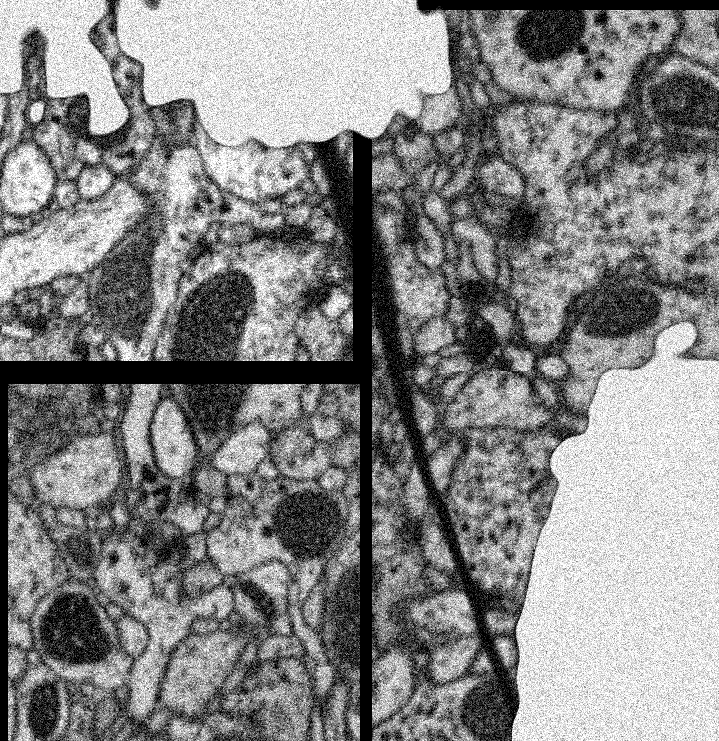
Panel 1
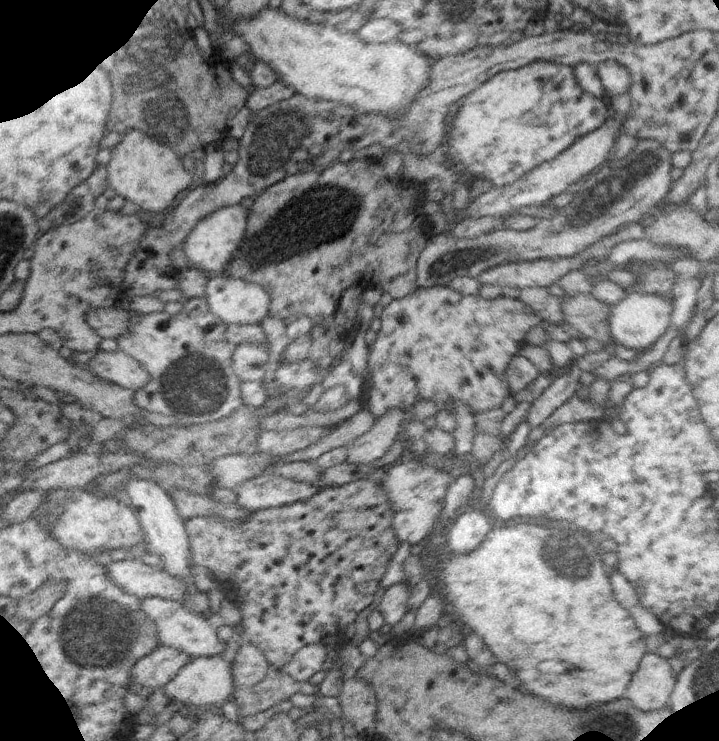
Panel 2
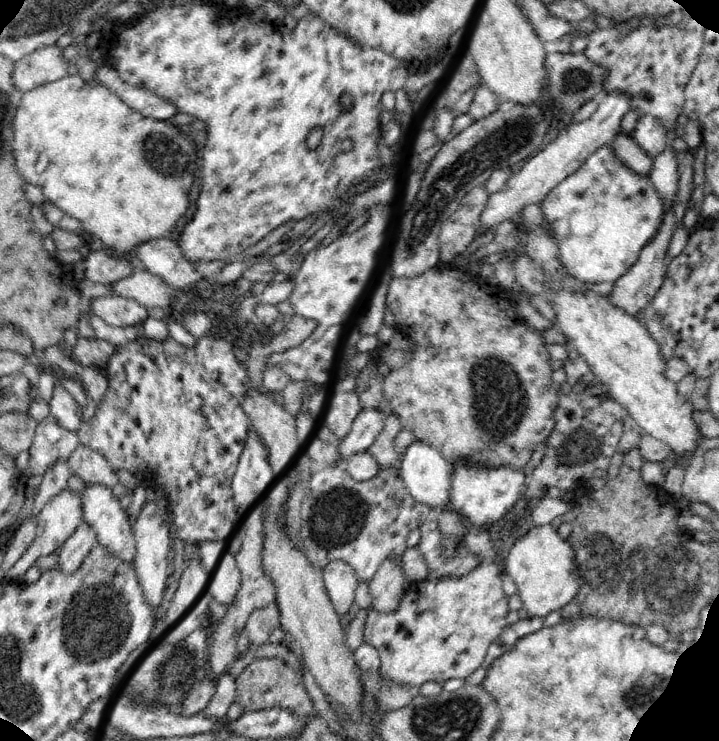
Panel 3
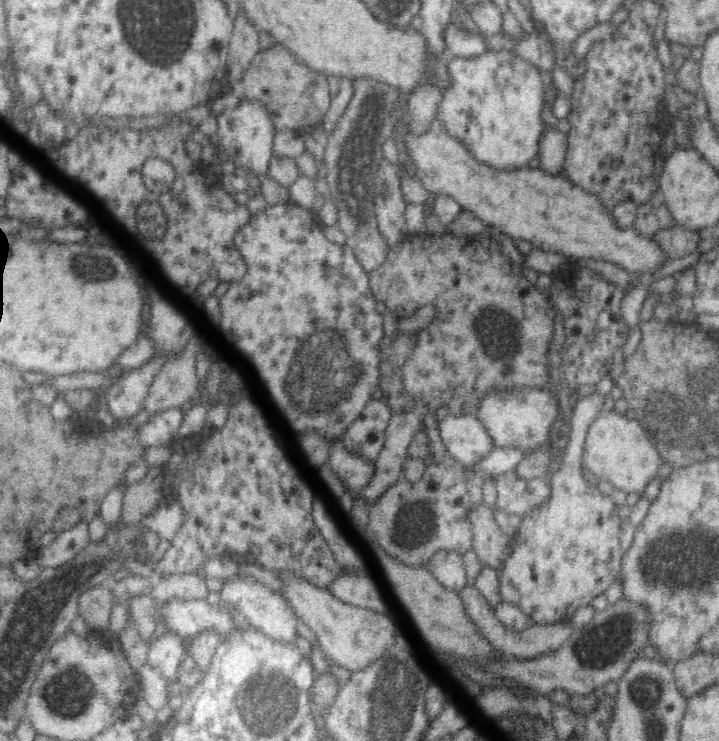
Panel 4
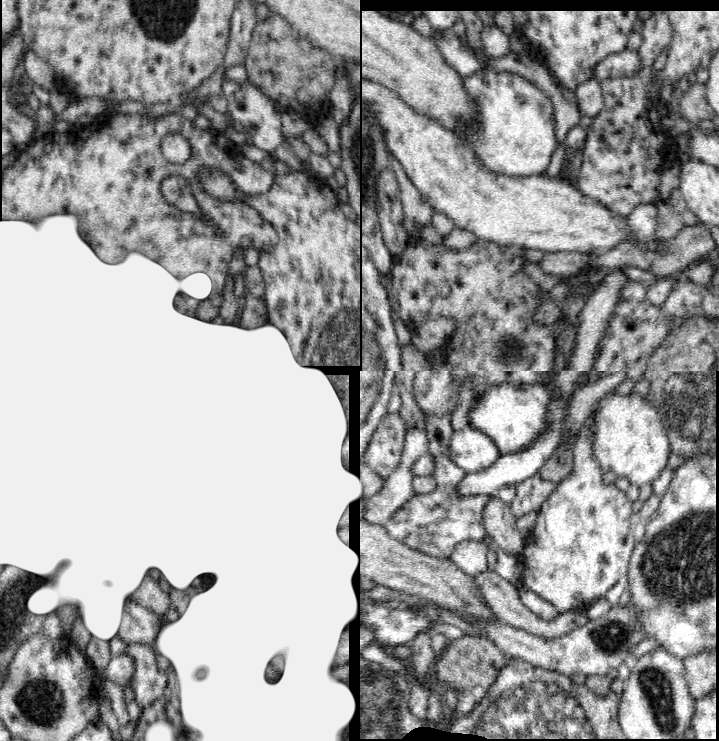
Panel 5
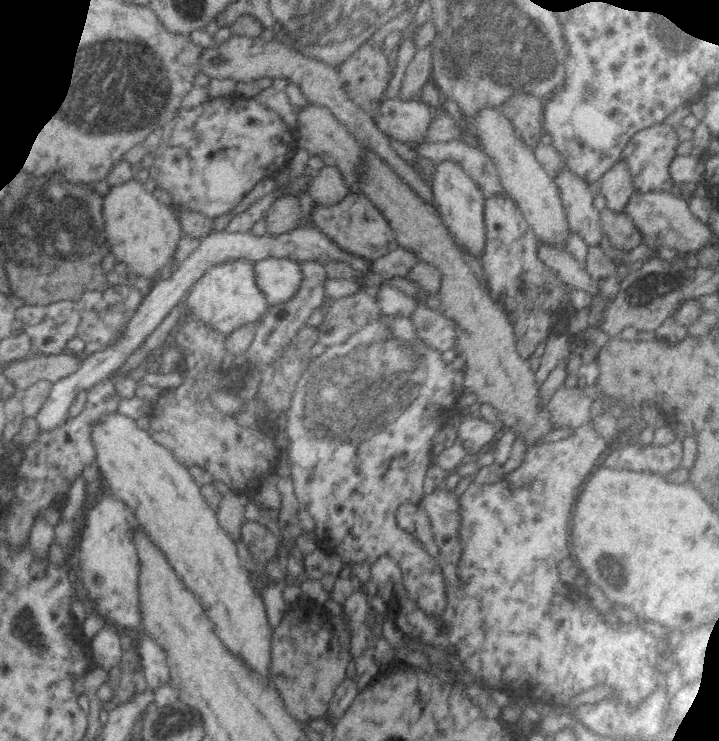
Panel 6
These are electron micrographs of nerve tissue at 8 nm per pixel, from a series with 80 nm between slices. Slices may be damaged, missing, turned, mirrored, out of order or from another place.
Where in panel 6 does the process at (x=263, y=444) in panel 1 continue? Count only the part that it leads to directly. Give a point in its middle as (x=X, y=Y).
(x=278, y=277)

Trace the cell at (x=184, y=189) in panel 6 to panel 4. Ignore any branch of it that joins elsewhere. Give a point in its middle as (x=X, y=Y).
(x=567, y=551)

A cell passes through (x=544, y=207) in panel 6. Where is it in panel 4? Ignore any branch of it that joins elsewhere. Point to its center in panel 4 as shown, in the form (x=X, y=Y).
(x=353, y=637)

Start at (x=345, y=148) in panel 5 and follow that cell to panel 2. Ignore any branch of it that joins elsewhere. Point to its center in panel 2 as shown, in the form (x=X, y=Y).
(x=615, y=195)

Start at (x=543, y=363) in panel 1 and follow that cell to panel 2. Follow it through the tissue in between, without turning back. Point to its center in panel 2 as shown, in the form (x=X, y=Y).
(x=468, y=529)

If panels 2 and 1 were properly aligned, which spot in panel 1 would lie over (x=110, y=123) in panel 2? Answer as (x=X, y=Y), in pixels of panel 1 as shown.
(x=28, y=484)

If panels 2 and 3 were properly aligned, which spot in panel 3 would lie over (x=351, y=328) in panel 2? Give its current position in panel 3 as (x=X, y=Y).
(x=370, y=362)

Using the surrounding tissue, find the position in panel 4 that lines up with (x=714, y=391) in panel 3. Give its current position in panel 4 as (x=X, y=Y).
(x=672, y=207)

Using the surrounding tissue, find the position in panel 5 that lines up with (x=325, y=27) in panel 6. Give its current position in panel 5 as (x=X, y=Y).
(x=528, y=693)

